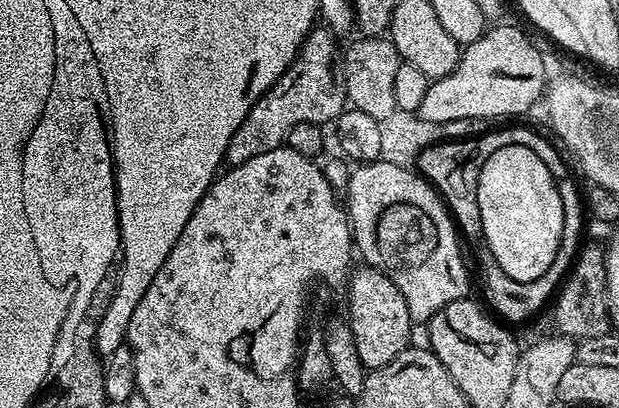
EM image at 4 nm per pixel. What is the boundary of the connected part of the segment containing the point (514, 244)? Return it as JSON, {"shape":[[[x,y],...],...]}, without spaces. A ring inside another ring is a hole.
{"shape":[[[507,145],[494,151],[480,168],[478,179],[478,209],[481,211],[481,231],[487,252],[494,255],[498,267],[515,281],[531,282],[549,272],[560,253],[560,240],[566,236],[562,223],[562,199],[556,178],[546,171],[545,163],[530,151],[530,147]]]}

